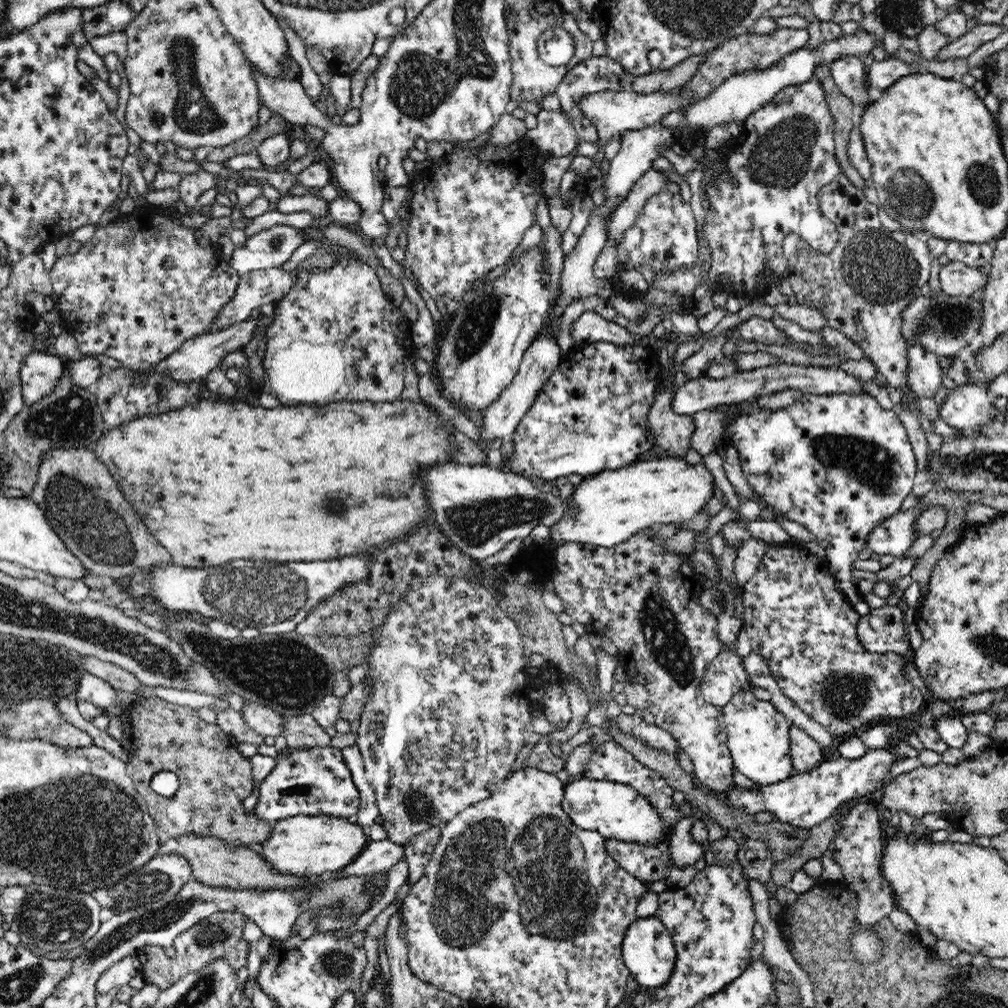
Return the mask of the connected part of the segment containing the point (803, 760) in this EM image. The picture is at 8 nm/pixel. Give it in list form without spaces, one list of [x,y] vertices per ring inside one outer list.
[[[792,724],[790,726],[790,755],[793,770],[798,773],[810,772],[820,766],[826,759],[826,754],[819,747],[818,742],[813,740],[808,733]]]

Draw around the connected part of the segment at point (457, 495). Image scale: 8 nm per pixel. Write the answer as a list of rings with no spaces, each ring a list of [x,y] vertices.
[[[452,462],[428,466],[422,470],[420,480],[426,486],[426,498],[433,512],[432,522],[438,524],[453,545],[478,560],[494,556],[514,538],[522,538],[527,544],[535,526],[552,526],[567,510],[566,501],[560,499],[556,490],[553,493],[538,491],[529,479],[486,464]]]

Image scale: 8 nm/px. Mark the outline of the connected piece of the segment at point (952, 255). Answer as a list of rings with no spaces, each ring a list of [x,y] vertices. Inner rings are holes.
[[[948,242],[941,263],[959,261],[969,268],[988,269],[994,258],[994,244]]]

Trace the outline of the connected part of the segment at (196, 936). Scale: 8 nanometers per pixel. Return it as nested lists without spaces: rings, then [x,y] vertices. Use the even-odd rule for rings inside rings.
[[[217,912],[178,934],[170,949],[160,945],[145,947],[137,954],[137,957],[141,958],[140,976],[146,984],[154,984],[162,991],[189,972],[197,971],[204,965],[214,962],[216,958],[224,958],[237,972],[242,966],[246,966],[250,952],[249,943],[243,933],[245,918],[247,916],[240,912]]]

